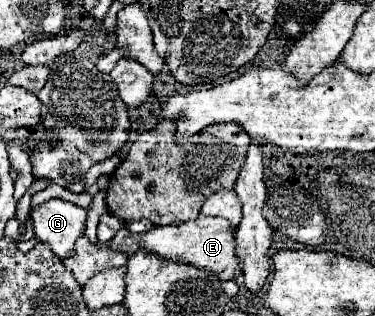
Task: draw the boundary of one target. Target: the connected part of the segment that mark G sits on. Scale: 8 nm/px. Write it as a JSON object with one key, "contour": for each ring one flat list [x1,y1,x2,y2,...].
{"contour":[[51,198,31,210,35,236,49,244,59,258,65,258,73,252,75,240,85,234,85,220,85,208,59,198]]}

